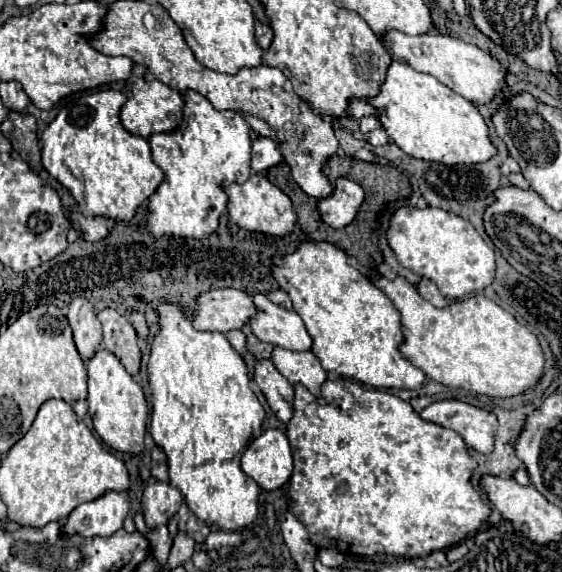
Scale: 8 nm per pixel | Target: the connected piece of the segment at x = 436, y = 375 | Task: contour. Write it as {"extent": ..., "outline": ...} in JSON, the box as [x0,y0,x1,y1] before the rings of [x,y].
{"extent":[372,275,546,399],"outline":[[[374,275],[372,281],[392,299],[402,315],[402,355],[430,379],[454,389],[502,399],[522,395],[542,381],[546,359],[538,337],[484,295],[472,295],[466,301],[436,309],[402,277],[390,281]]]}

